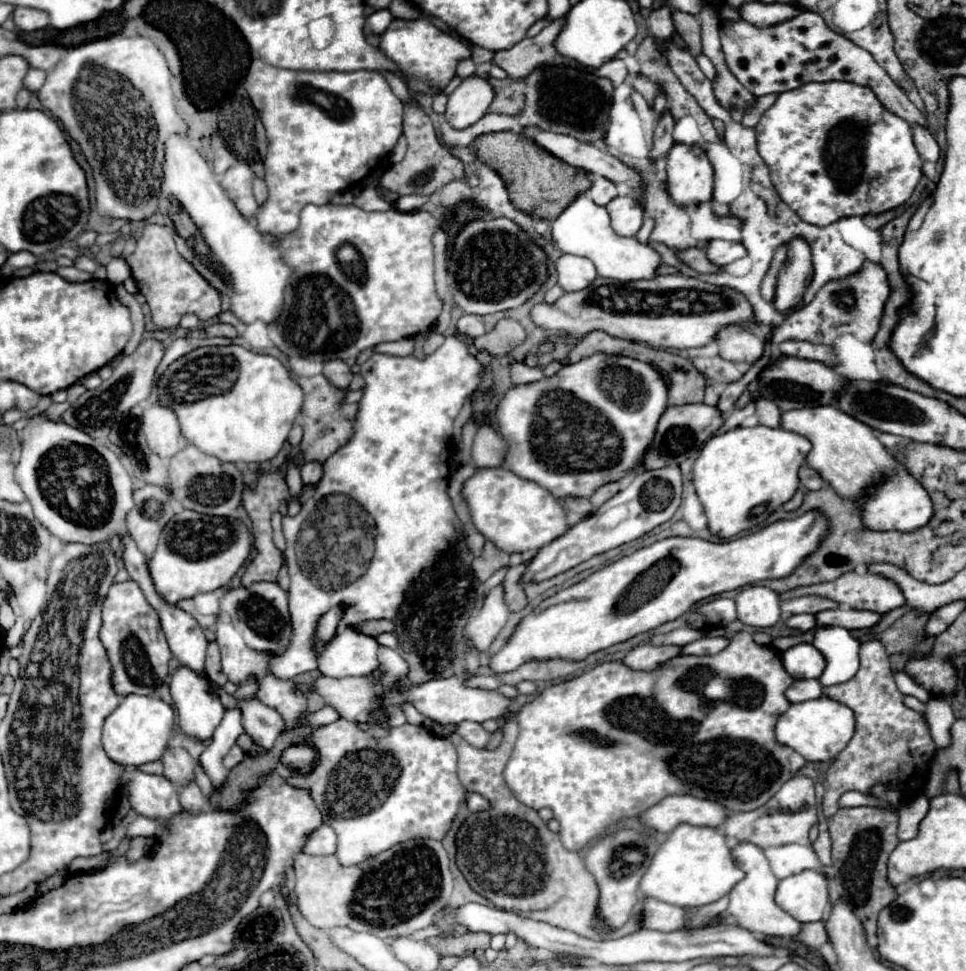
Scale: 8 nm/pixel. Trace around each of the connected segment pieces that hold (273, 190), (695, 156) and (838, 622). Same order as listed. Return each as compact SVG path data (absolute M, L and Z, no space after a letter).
M255 60L249 66L247 94L259 112L269 140L265 158L269 198L257 212L257 228L275 238L285 238L299 226L299 214L305 204L327 204L333 194L365 180L367 174L389 156L401 136L403 102L391 92L387 80L379 72L297 72L273 68L263 60Z
M675 144L667 154L667 192L681 206L699 206L713 196L713 166L699 146Z
M835 608L835 610L823 610L815 614L815 620L819 626L843 626L847 630L857 630L857 628L871 628L873 624L879 622L881 616L875 612L861 612L861 610L851 610L851 608Z

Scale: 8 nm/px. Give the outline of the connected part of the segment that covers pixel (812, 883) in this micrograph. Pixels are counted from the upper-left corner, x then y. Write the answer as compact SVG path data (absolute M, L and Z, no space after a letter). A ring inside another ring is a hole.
M805 870L779 882L775 902L797 922L823 920L829 910L829 890L821 874Z

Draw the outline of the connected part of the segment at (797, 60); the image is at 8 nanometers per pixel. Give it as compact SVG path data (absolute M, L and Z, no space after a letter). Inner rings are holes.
M801 10L797 16L767 28L759 28L745 20L735 20L719 26L719 38L729 70L755 96L773 92L781 94L807 82L843 80L871 88L889 112L903 118L911 126L927 126L925 116L915 108L913 102L909 102L905 92L901 92L901 88L873 60L873 56L847 40L843 34L833 32L817 12Z

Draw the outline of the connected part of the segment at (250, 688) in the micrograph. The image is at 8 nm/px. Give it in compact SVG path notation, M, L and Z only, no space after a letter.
M249 680L249 682L245 682L245 684L241 684L241 686L237 688L235 698L237 698L237 700L249 700L249 698L253 698L255 692L257 692L257 682L255 682L255 680Z

